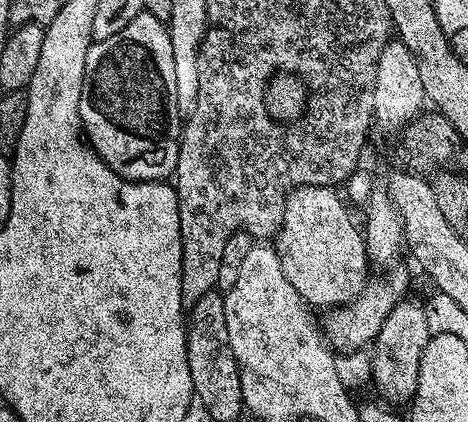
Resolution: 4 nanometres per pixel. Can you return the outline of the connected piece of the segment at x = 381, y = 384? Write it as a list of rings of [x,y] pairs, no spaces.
[[[410,298],[400,299],[379,329],[370,350],[373,387],[376,386],[384,397],[396,402],[409,401],[416,394],[418,368],[430,338],[425,307]]]

